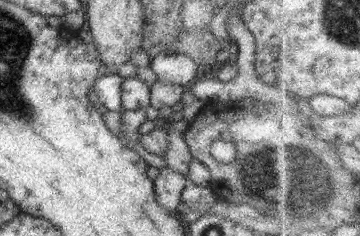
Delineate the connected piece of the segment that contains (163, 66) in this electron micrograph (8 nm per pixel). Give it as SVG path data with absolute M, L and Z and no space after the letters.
M162 51L152 58L150 68L159 81L185 86L197 74L199 65L183 53Z

